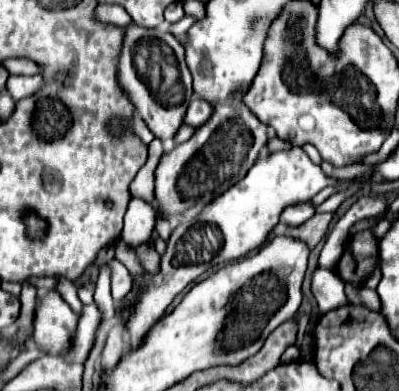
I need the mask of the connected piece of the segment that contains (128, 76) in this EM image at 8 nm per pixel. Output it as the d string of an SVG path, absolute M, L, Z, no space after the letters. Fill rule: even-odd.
M163 24L159 28L147 30L139 26L127 26L125 38L121 46L121 56L117 60L117 82L123 94L127 94L129 102L135 106L137 114L147 122L147 128L159 140L171 140L179 126L183 124L183 116L187 112L187 104L191 100L191 72L185 64L185 50L179 40L169 32L169 26ZM155 54L157 70L153 74L143 72L139 64L151 68L151 56Z

